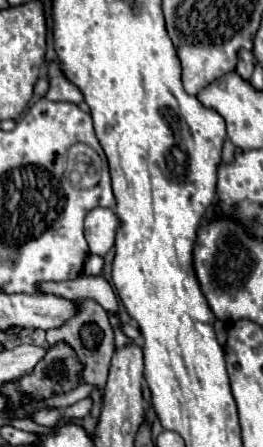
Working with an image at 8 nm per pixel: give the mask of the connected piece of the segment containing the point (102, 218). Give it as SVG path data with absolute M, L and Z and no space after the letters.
M96 207L84 219L84 237L92 255L106 255L116 241L116 229L120 221L112 209Z

